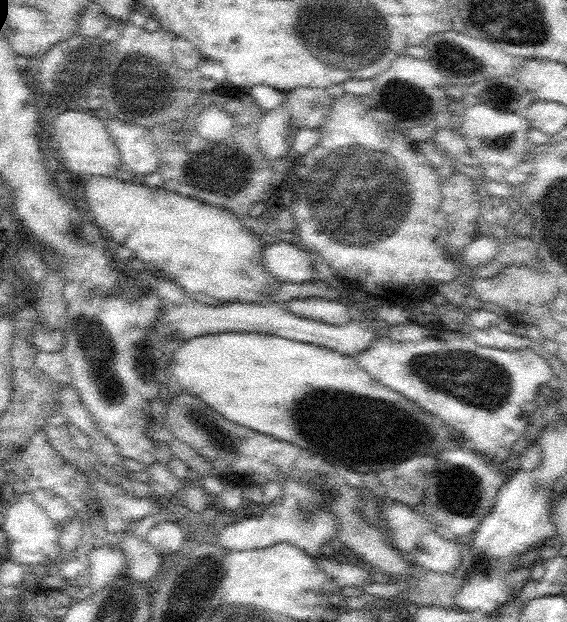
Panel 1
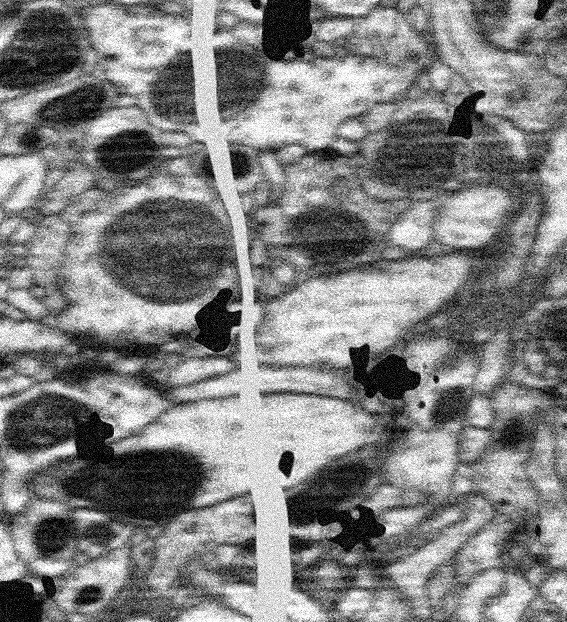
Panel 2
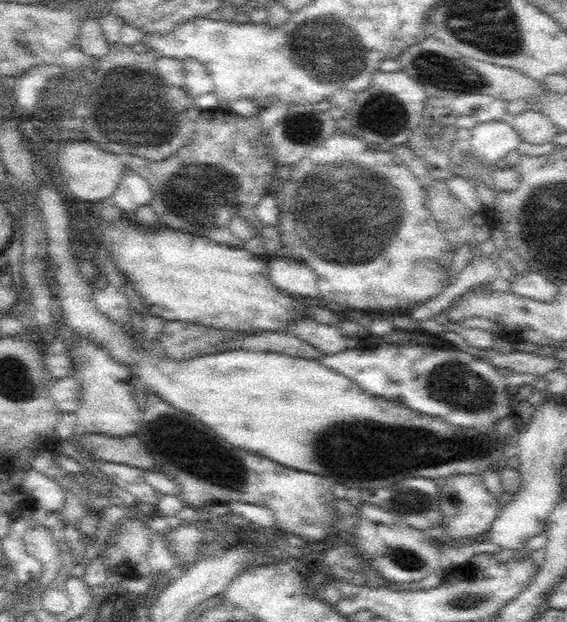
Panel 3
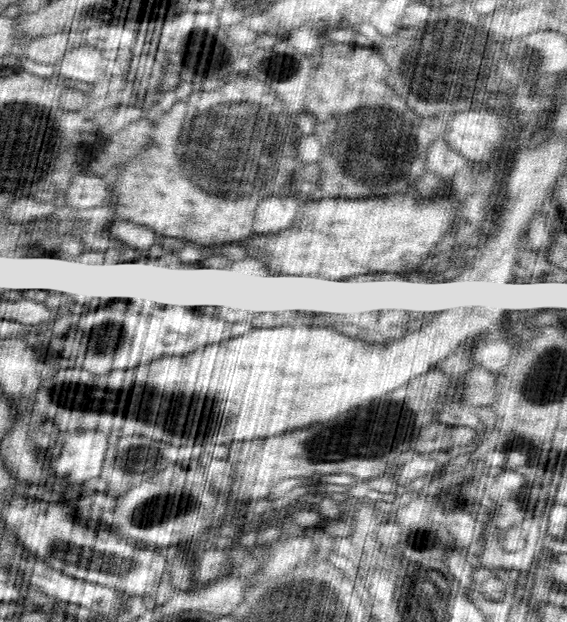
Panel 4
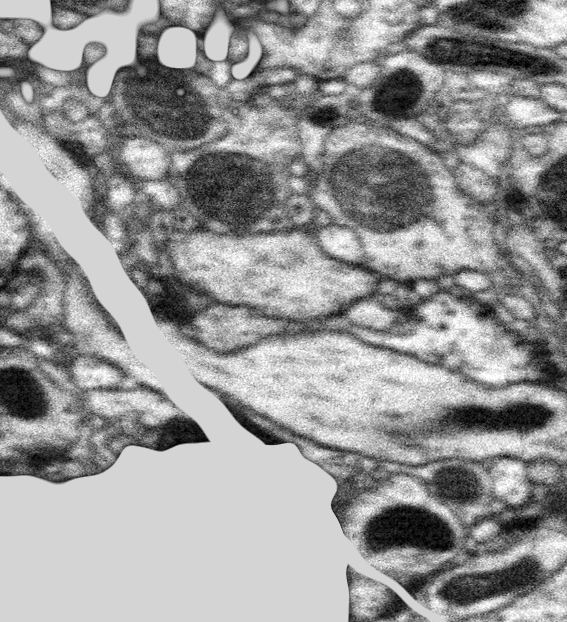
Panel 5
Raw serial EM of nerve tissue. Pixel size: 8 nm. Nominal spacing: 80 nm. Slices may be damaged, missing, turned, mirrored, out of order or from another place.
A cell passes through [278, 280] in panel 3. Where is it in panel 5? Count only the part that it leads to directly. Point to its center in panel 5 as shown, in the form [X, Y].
[339, 241]

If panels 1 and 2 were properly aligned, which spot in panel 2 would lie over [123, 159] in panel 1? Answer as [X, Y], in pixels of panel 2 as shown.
[437, 229]

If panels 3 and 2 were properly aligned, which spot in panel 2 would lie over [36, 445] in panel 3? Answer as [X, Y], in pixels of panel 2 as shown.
[491, 495]

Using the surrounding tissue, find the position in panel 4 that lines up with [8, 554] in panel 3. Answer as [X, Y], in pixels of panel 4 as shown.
[542, 551]

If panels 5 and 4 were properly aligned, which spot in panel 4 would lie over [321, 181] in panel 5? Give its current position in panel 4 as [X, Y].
[286, 142]

